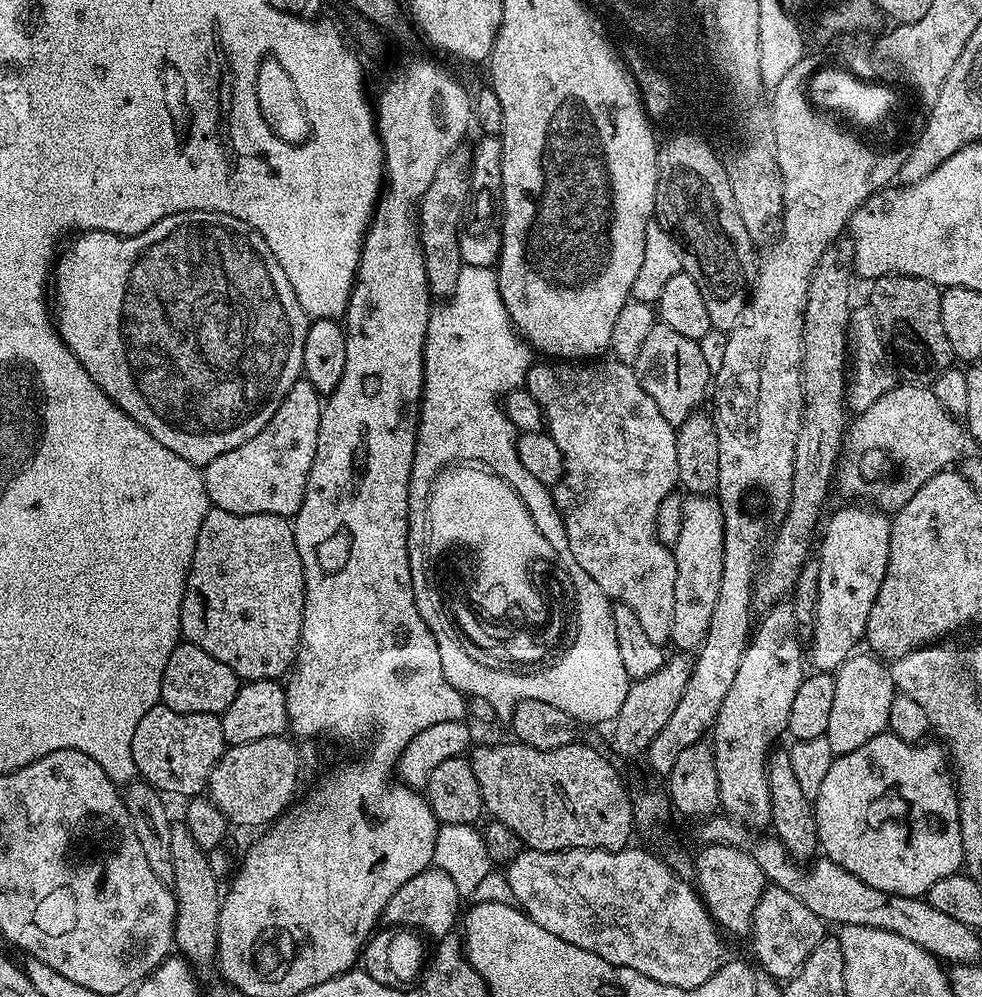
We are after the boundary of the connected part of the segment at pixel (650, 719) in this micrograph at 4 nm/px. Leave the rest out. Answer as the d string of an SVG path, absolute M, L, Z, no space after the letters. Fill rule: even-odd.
M688 654L672 655L665 659L664 665L657 672L641 680L631 681L628 685L626 702L622 702L622 710L618 710L614 721L616 729L612 732L612 748L624 760L632 760L635 756L643 757L647 753L650 742L658 738L658 730L666 726L666 721L670 719L670 714L674 714L690 682L693 657Z

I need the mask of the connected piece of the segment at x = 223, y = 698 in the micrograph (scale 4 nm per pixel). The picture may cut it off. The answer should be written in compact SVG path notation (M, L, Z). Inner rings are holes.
M187 642L176 645L176 649L166 658L166 670L162 670L161 701L175 712L193 712L194 714L222 714L234 702L238 690L242 687L239 676L226 666L226 662L218 662L218 658L210 658L206 650Z

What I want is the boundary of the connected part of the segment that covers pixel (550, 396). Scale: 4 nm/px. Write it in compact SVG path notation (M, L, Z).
M604 358L599 362L544 362L548 364L533 363L532 369L528 372L526 390L539 402L544 409L544 422L549 436L558 442L558 450L564 455L564 476L560 483L555 485L554 495L556 497L556 509L562 514L566 534L570 538L570 551L578 566L602 586L602 590L613 602L628 604L634 614L638 614L638 622L642 622L642 630L650 637L650 642L664 646L670 641L670 622L674 618L674 578L676 577L676 557L669 545L663 544L656 536L656 519L658 518L658 504L662 498L666 498L677 487L678 457L675 446L677 429L666 418L662 418L662 410L654 406L654 398L642 390L642 386L636 377L636 369L631 364L623 364L615 358Z

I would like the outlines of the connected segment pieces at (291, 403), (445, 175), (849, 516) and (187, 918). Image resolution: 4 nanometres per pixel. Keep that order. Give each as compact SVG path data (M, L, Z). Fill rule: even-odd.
M306 379L290 386L286 398L274 410L274 418L242 446L218 454L209 464L203 465L204 485L211 507L221 508L239 516L246 514L278 514L295 517L308 489L310 466L318 450L318 426L322 393Z
M461 146L450 150L434 173L426 194L420 199L418 209L418 243L424 255L428 291L433 297L451 297L458 284L458 274L462 267L460 259L460 233L465 223L464 211L468 208L468 191L473 191L472 148Z
M852 502L849 508L840 508L828 520L824 528L824 537L818 540L818 610L816 621L811 626L812 652L810 648L810 664L815 671L835 673L836 669L846 663L848 657L857 651L856 643L864 640L866 618L870 618L870 606L874 606L874 598L878 598L878 590L882 586L882 578L886 578L886 566L890 554L890 530L892 522L889 513L878 508L865 506L860 502Z
M182 822L173 823L170 830L170 858L174 862L176 897L176 921L172 935L175 951L193 969L208 968L211 964L213 967L217 963L220 951L221 881L214 874L209 853L200 848L198 842L194 842L190 830Z

